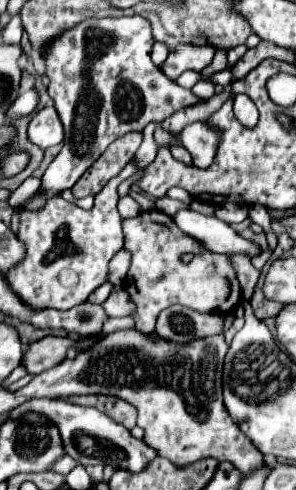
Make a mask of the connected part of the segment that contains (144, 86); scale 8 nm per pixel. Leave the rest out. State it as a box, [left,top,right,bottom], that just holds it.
[25,16,199,210]

